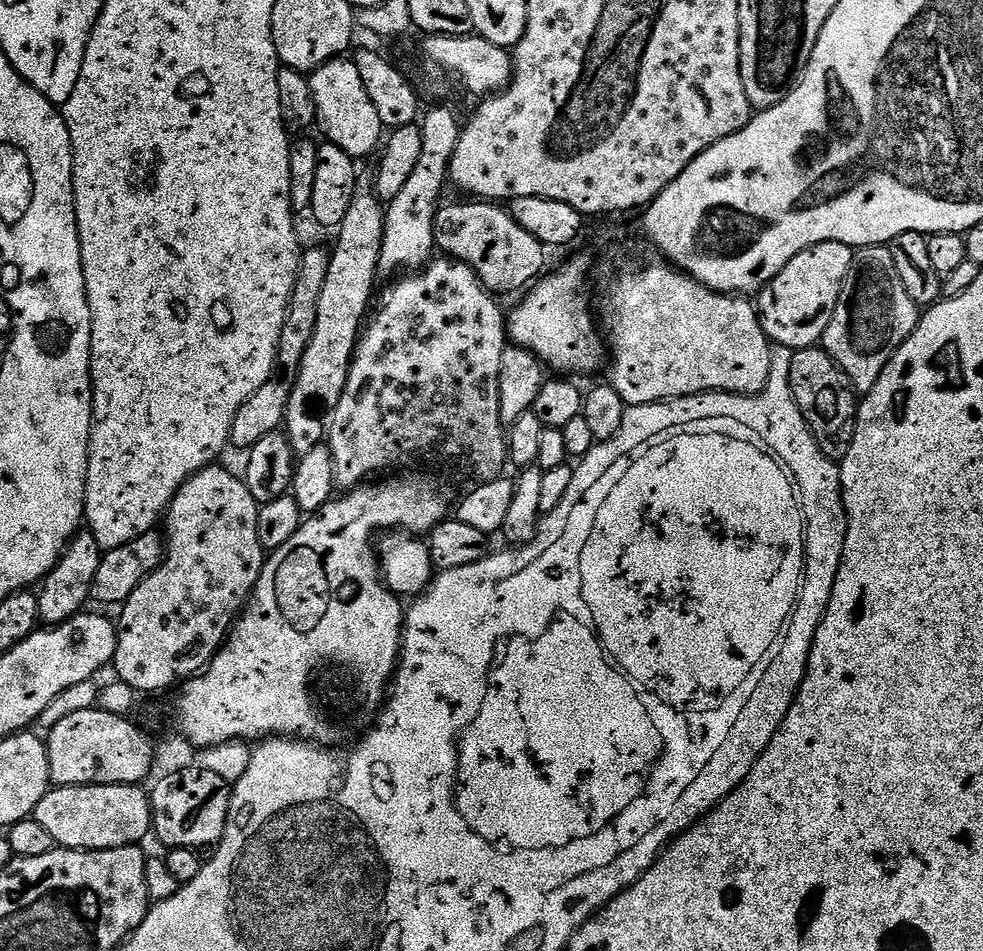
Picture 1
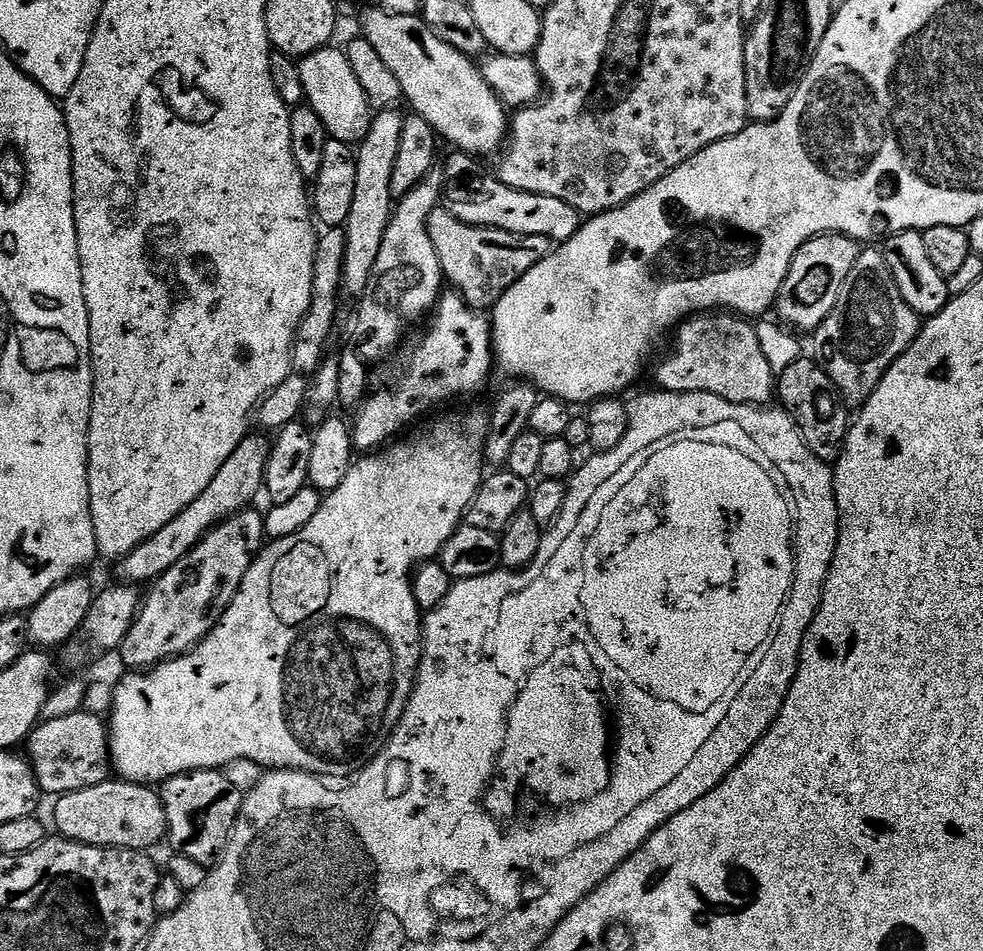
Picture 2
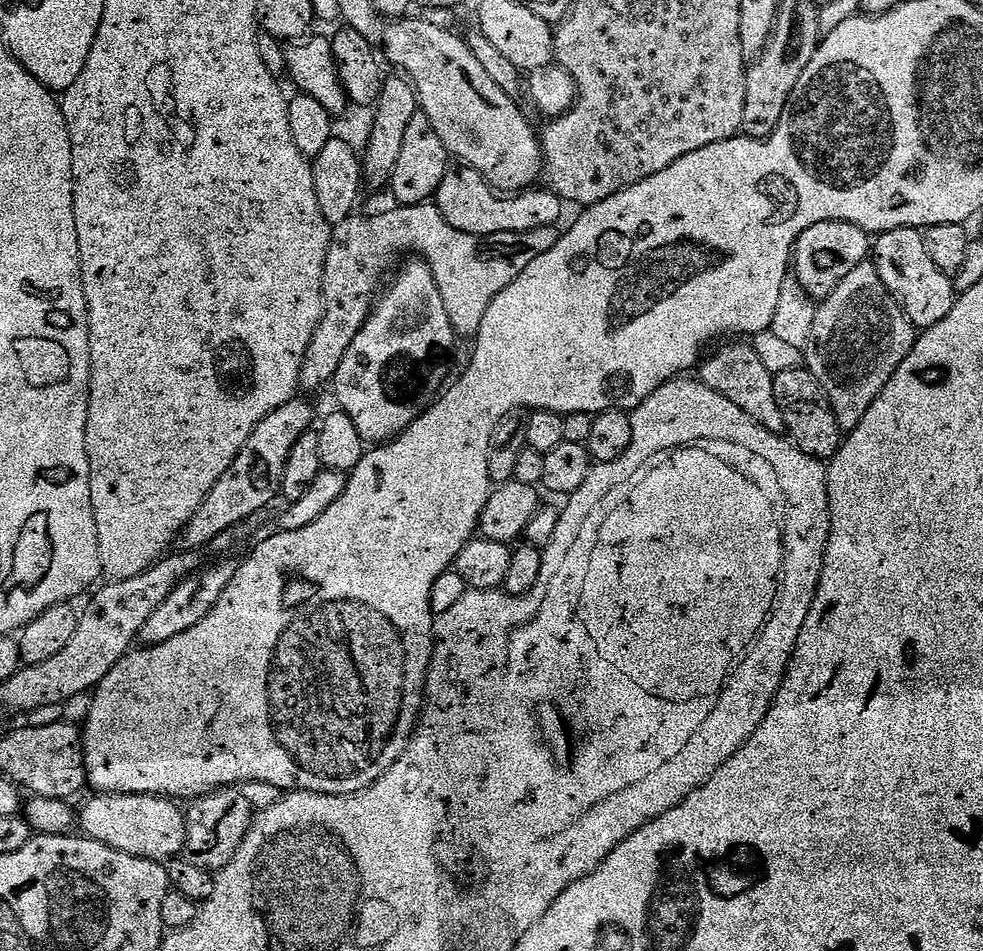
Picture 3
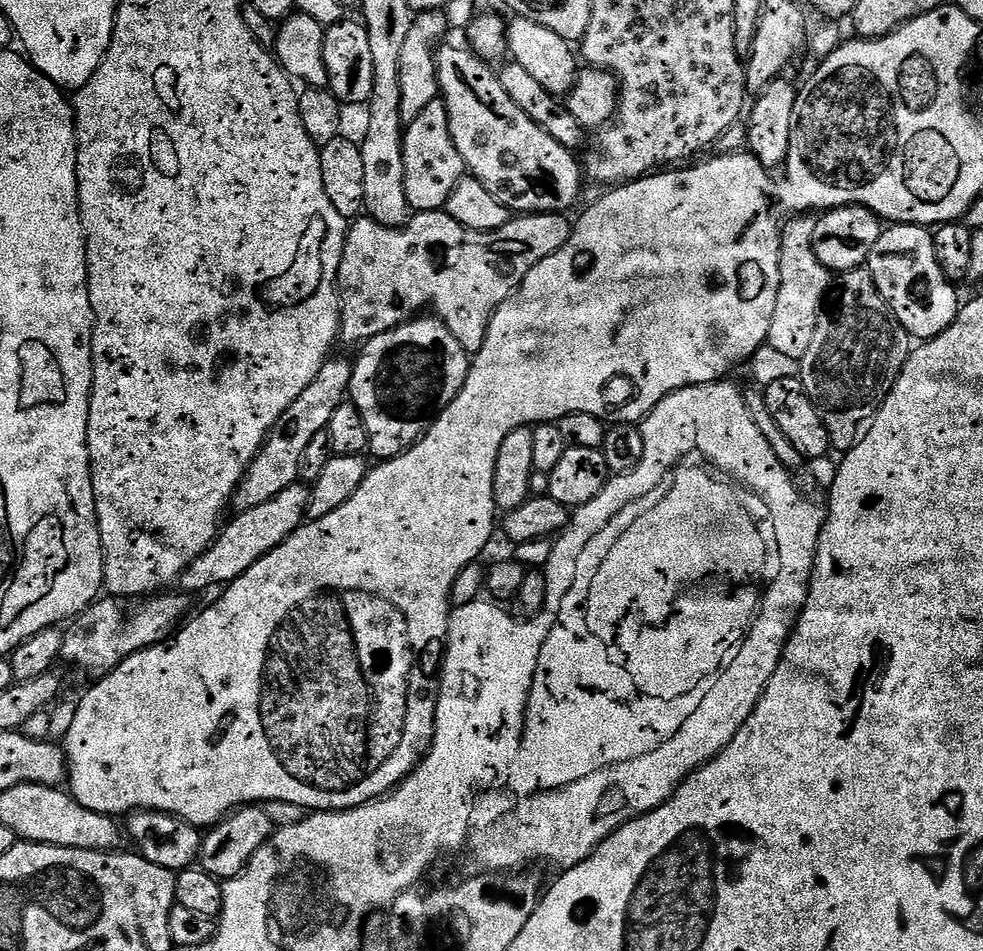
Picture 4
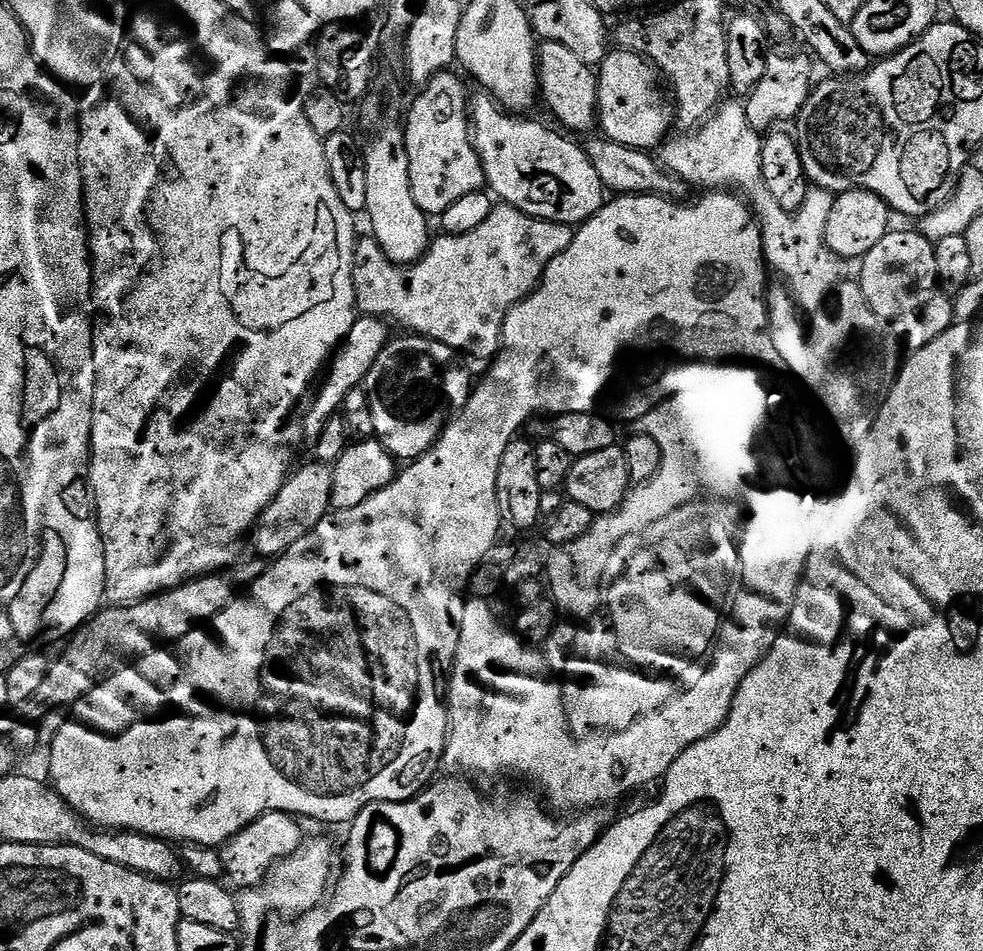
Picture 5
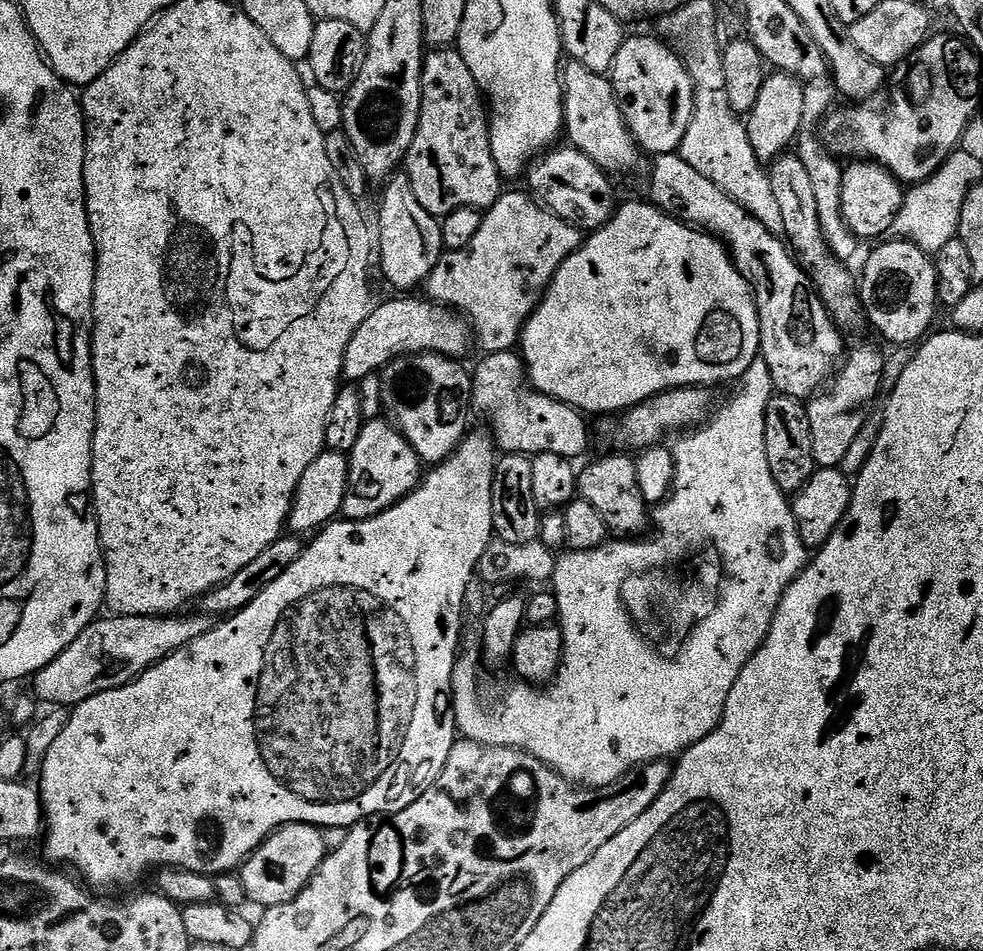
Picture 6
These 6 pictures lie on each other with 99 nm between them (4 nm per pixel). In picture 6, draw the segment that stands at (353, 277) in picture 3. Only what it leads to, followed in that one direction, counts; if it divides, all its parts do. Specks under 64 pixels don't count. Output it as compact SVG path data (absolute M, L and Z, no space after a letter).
M505 191L492 203L482 215L482 226L474 234L474 242L462 250L445 251L438 266L434 266L426 281L427 299L433 304L442 304L465 317L472 325L474 340L485 348L488 354L493 352L511 352L520 343L524 332L524 323L532 317L534 310L544 299L554 274L574 254L582 243L581 229L558 218L547 208L541 206L527 191Z

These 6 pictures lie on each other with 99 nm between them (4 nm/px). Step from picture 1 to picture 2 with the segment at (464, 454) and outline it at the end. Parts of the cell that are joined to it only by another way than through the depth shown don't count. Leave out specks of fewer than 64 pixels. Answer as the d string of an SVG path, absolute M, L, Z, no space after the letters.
M445 291L436 301L427 324L425 332L418 333L416 337L413 335L399 349L401 352L396 360L396 369L377 380L375 377L374 387L355 409L356 421L353 419L350 424L353 449L364 454L383 449L389 442L395 441L401 435L399 432L407 424L414 423L423 412L447 400L472 396L482 391L488 375L494 372L489 317L483 311L471 308L459 292Z

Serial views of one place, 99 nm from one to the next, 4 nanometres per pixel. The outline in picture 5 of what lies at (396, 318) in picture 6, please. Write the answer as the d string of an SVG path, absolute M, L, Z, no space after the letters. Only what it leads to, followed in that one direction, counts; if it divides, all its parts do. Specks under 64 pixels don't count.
M361 315L354 322L350 334L346 334L346 338L340 343L327 365L326 375L323 377L324 385L322 380L319 385L320 393L317 394L316 401L309 406L308 413L304 416L304 432L309 436L309 441L316 441L322 434L326 422L330 422L330 418L343 409L346 394L363 385L370 366L374 366L374 358L378 358L378 354L388 345L390 339L388 328L389 325L376 316Z

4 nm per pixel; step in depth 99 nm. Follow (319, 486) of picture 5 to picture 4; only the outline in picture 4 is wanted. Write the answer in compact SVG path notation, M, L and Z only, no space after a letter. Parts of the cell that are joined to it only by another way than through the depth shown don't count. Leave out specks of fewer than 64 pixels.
M297 482L286 486L282 494L274 494L270 502L262 502L262 506L254 506L245 512L237 511L236 517L232 521L229 519L217 532L213 544L201 556L194 558L190 566L186 566L178 581L179 591L193 594L192 592L204 592L207 588L219 589L246 574L246 570L250 570L254 562L286 542L286 538L290 538L290 534L294 534L305 523L311 498L311 491L303 483Z

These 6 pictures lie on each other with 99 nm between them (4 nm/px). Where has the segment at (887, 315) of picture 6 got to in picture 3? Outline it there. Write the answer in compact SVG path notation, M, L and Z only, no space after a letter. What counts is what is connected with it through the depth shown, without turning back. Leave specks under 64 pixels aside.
M895 228L881 232L874 240L874 263L886 290L900 304L908 320L917 329L923 330L942 322L950 314L957 293L954 291L953 277L942 274L930 254L926 254L923 231L914 228Z

